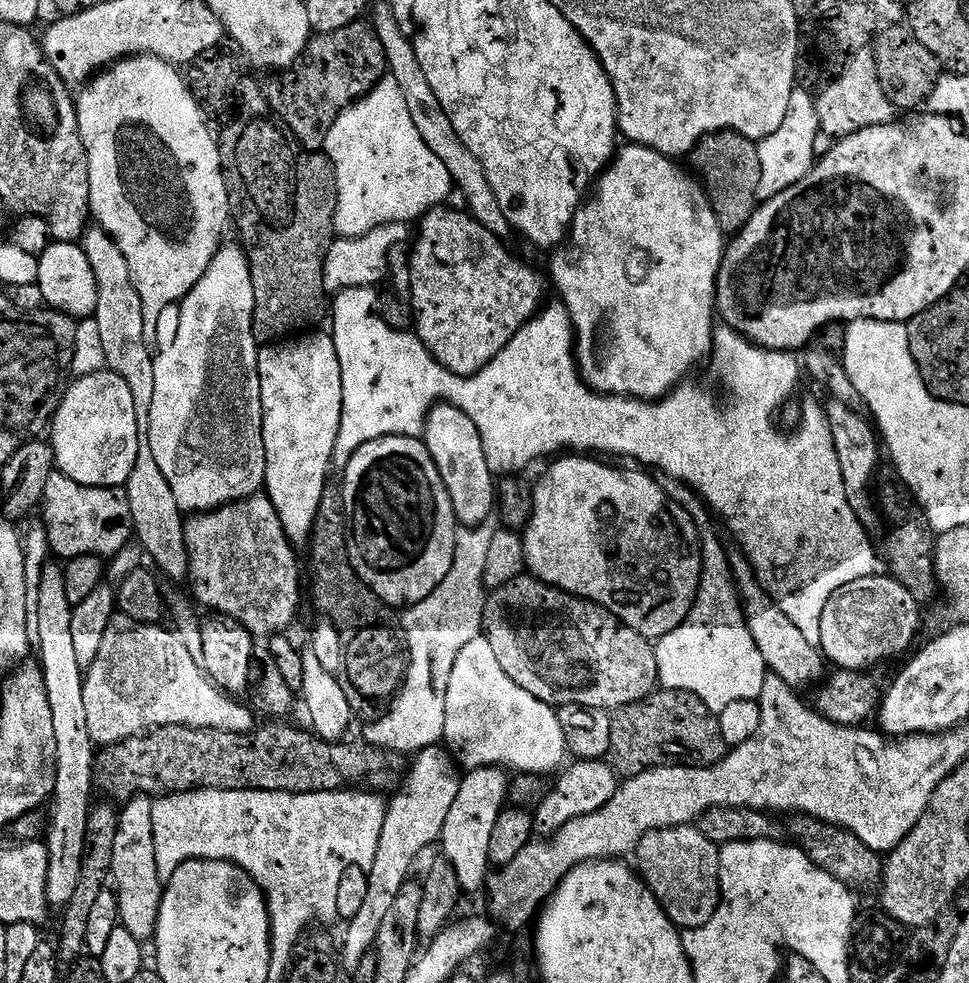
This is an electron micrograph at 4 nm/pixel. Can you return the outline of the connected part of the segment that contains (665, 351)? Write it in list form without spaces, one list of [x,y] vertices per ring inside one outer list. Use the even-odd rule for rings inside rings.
[[[628,142],[625,145],[625,148],[623,145],[617,151],[614,159],[605,167],[604,171],[599,173],[594,184],[594,191],[580,205],[573,224],[568,229],[566,239],[555,249],[554,255],[556,257],[552,260],[552,278],[556,282],[557,290],[560,291],[559,299],[567,306],[568,313],[572,315],[573,323],[576,325],[578,358],[589,383],[606,392],[625,392],[631,396],[659,398],[671,392],[677,384],[687,377],[684,375],[707,352],[709,355],[713,351],[714,333],[717,331],[716,320],[718,324],[716,289],[720,283],[720,268],[724,264],[726,251],[724,231],[726,228],[707,187],[691,171],[688,173],[686,169],[679,168],[672,161],[675,159],[659,148],[639,142]]]

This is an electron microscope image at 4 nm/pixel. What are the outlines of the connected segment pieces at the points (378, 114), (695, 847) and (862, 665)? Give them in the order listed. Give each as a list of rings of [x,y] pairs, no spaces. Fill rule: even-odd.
[[[385,75],[365,95],[340,112],[328,132],[325,149],[335,166],[338,186],[336,231],[340,234],[369,232],[382,224],[408,222],[411,216],[419,217],[429,208],[439,207],[451,192],[454,181],[444,160],[425,142],[411,100],[394,75]]]
[[[680,824],[677,828],[659,828],[650,834],[646,834],[640,840],[638,853],[648,863],[650,871],[656,875],[658,883],[664,887],[663,895],[668,895],[667,903],[677,908],[686,919],[689,925],[699,926],[704,924],[718,910],[722,899],[722,887],[720,881],[720,849],[719,843],[715,844],[702,829],[692,824]]]
[[[895,575],[863,576],[839,588],[826,602],[818,629],[818,643],[829,661],[837,660],[844,670],[872,670],[879,660],[892,660],[903,652],[913,651],[912,643],[920,632],[922,602]]]

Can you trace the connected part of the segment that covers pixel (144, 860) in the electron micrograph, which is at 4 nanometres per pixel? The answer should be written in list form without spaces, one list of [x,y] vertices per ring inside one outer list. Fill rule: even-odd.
[[[141,794],[132,797],[119,809],[117,834],[115,835],[111,879],[115,882],[114,899],[120,905],[119,923],[141,942],[148,942],[156,935],[156,923],[165,885],[158,872],[154,854],[154,810],[153,797]]]

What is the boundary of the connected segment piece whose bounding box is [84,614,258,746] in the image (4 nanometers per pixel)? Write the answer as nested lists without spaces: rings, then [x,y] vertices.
[[[127,614],[113,616],[106,628],[106,638],[98,649],[98,658],[86,670],[84,697],[86,698],[86,726],[90,726],[93,745],[116,744],[150,728],[167,724],[189,724],[195,728],[217,728],[231,732],[251,732],[258,720],[244,704],[239,704],[235,695],[229,694],[194,661],[189,647],[179,633],[171,627],[160,628],[159,623],[136,620]]]

